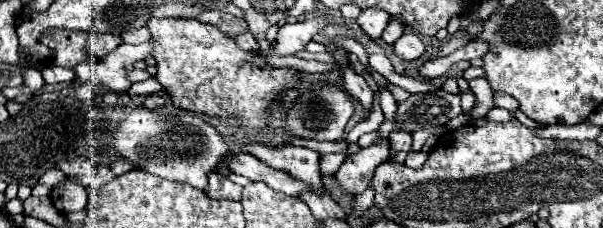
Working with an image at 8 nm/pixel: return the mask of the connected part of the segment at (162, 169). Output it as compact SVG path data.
M145 107L133 109L127 115L127 119L115 131L111 131L109 141L121 157L137 163L143 171L157 175L157 177L163 177L163 179L169 179L169 181L189 183L195 189L205 189L205 179L207 179L209 171L213 171L213 167L221 161L221 157L227 151L225 139L215 131L215 127L205 123L201 115L193 115L193 113L187 113L187 111L181 111L177 115L163 115L159 111L149 111Z

